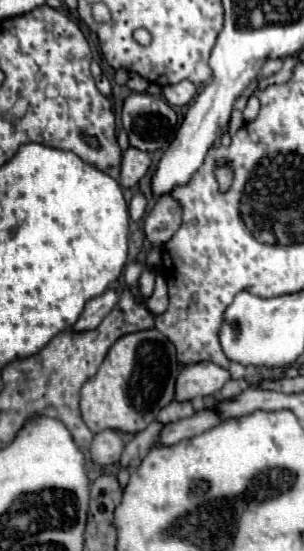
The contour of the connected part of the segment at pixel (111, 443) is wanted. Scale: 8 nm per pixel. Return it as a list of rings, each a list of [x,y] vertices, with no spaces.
[[[116,430],[98,432],[92,440],[92,446],[90,446],[92,460],[100,466],[114,464],[120,458],[122,450],[124,450],[124,440],[122,440],[120,432],[116,432]]]

